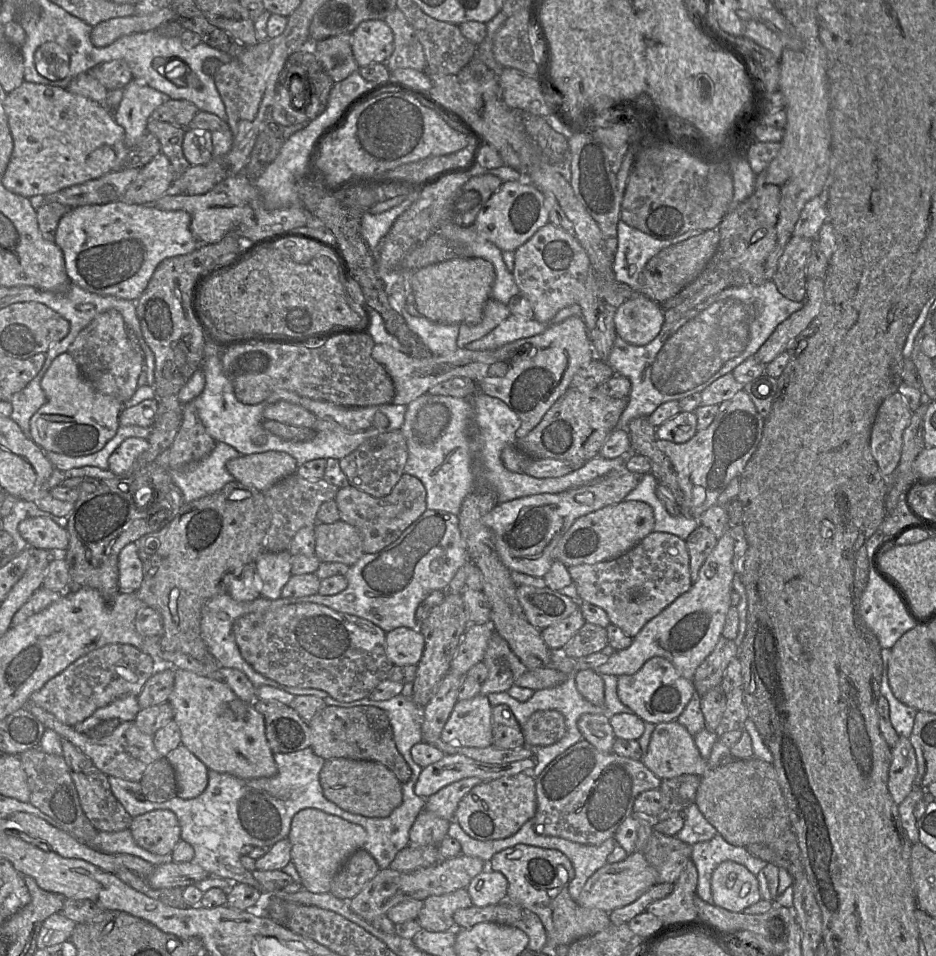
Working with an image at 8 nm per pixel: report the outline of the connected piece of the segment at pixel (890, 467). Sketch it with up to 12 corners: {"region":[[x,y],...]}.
{"region":[[898,392],[879,406],[870,448],[884,478],[912,414]]}

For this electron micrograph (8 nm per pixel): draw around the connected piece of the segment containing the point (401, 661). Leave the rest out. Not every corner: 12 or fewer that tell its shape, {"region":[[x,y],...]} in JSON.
{"region":[[418,628],[385,635],[394,665],[417,665],[425,640]]}

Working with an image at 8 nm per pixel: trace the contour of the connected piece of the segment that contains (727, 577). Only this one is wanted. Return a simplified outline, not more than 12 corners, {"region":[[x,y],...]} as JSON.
{"region":[[731,530],[690,589],[595,671],[632,675],[650,658],[683,677],[722,636],[735,575]]}

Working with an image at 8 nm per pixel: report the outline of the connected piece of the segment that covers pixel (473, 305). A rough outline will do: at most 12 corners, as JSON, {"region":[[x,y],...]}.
{"region":[[455,258],[411,275],[430,321],[482,320],[495,278],[482,258]]}

